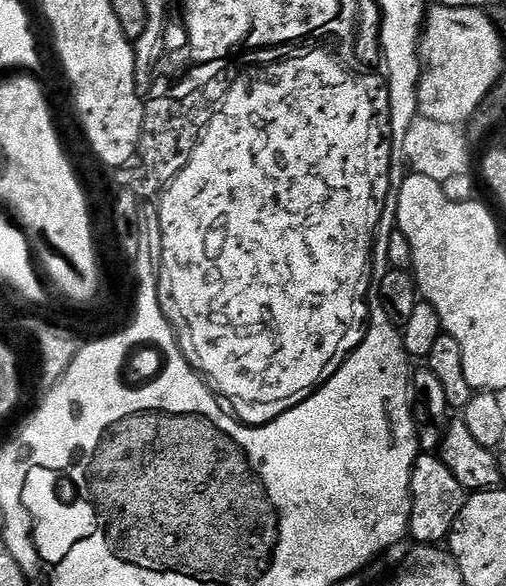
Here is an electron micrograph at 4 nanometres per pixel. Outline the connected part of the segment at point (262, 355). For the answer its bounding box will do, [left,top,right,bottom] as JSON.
[158,51,393,401]

